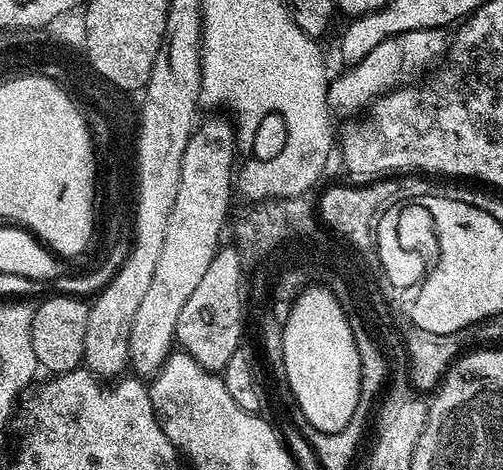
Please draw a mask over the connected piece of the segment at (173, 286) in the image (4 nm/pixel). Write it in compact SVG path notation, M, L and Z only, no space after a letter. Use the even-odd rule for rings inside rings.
M229 117L226 118L206 118L197 123L193 134L190 135L188 144L184 148L184 156L182 157L182 167L180 168L180 184L176 188L176 200L172 204L172 212L168 216L168 232L164 232L164 248L160 251L160 260L156 263L156 272L152 275L152 284L148 287L148 292L144 295L144 301L140 303L140 308L136 311L136 316L132 320L132 328L130 329L130 361L129 365L134 366L133 373L141 376L143 379L153 379L158 373L158 369L164 365L166 358L175 349L176 324L180 320L180 312L184 312L184 304L188 304L188 296L192 296L192 292L196 292L196 287L200 284L204 272L208 272L208 264L212 264L212 260L218 255L220 243L218 237L222 234L222 225L226 222L226 213L230 210L230 190L232 194L232 170L230 174L230 165L234 162L235 147L235 125Z

